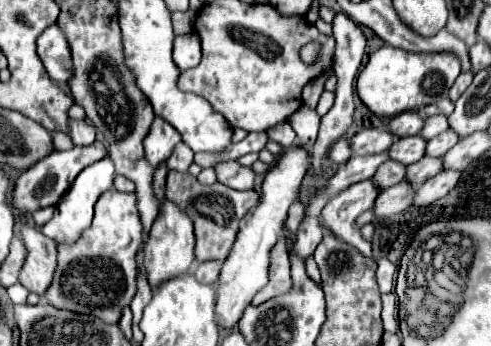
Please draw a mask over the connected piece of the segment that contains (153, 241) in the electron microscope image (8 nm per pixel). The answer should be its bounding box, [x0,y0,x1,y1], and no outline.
[145,199,195,287]

